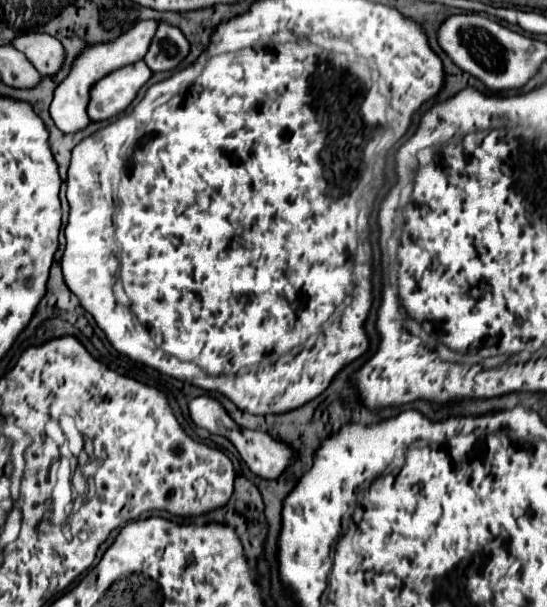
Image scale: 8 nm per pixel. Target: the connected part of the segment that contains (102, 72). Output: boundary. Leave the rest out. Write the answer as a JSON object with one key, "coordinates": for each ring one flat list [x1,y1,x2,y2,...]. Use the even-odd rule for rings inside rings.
{"coordinates":[[141,21,133,27,133,31,127,31,125,35,113,39,113,43,101,43,97,47,89,47,89,51,85,51,83,55,77,57,69,77,55,89,55,99,51,103,51,119,55,121,57,129,63,133,63,135,71,135,71,133,77,133,77,131,83,131,91,119,87,115,87,103,89,103,89,91,91,87,103,79,105,75,129,65,129,63,137,63,145,57,149,45,151,45,151,39,157,31,157,25,159,21]]}

